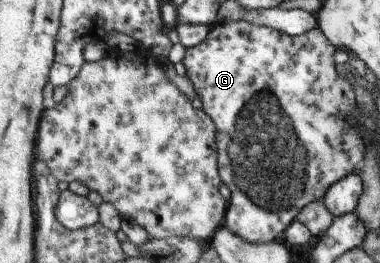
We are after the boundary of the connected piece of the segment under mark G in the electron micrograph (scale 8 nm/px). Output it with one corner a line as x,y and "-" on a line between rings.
223,21
214,22
208,30
207,36
195,46
186,48
185,56
181,61
187,68
187,79
191,82
195,94
200,99
201,110
210,116
215,127
213,140
215,140
215,152
217,153
217,166
219,166
219,178
229,189
229,206
226,210
225,228
235,236
242,238
251,244
270,243
283,232
299,214
299,210
310,202
322,199
325,191
336,180
343,176
357,173
357,169
364,158
364,143
361,134
357,132
357,114
359,109
354,99
354,83
349,78
340,77
335,71
333,62
334,48
323,33
316,26
301,35
289,36
283,32
273,30
266,26
259,26
247,21

